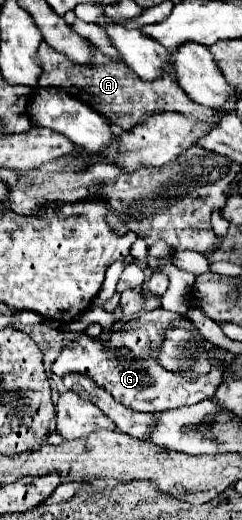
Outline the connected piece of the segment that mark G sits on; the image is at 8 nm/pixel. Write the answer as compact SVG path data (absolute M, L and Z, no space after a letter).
M155 308L146 313L144 326L137 330L119 330L107 334L103 332L101 338L89 338L83 334L77 342L69 344L59 354L59 358L51 366L51 372L55 376L65 376L69 372L87 374L109 394L113 394L117 402L139 412L163 412L211 398L211 394L215 394L217 386L221 384L223 366L215 366L215 370L211 370L211 374L203 378L187 380L187 378L179 378L179 374L171 374L163 370L163 366L155 362L155 350L159 350L163 342L163 330L167 328L189 328L189 324L179 314L167 312L163 308Z

